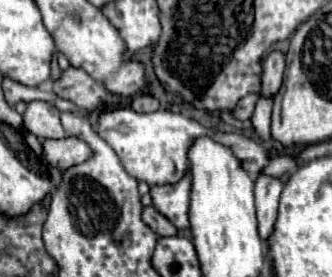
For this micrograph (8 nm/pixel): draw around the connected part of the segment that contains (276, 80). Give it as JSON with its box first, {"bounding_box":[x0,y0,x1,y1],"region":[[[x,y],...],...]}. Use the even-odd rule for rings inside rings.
{"bounding_box":[262,50,286,96],"region":[[[272,50],[264,60],[264,72],[262,72],[262,94],[274,96],[282,86],[286,66],[286,54],[280,50]]]}

